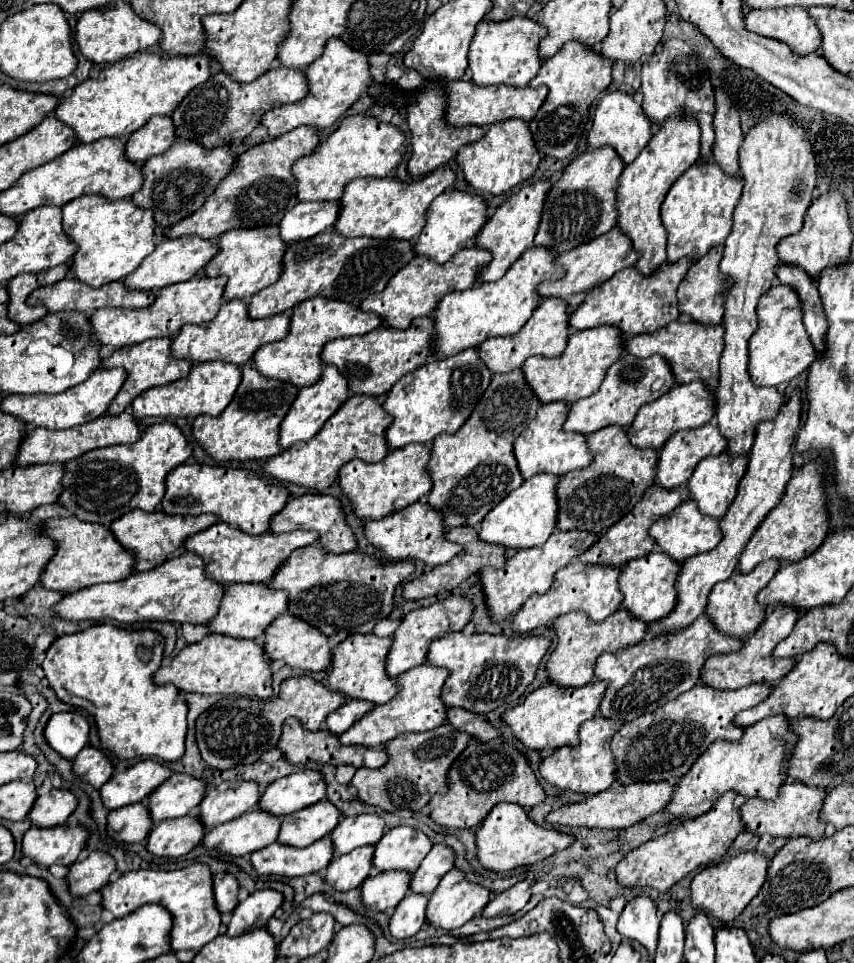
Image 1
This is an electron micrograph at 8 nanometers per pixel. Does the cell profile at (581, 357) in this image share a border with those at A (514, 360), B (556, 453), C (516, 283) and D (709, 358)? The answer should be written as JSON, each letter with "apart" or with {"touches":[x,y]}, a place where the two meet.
{"A":{"touches":[549,357]},"B":{"touches":[556,401]},"C":"apart","D":{"touches":[623,345]}}

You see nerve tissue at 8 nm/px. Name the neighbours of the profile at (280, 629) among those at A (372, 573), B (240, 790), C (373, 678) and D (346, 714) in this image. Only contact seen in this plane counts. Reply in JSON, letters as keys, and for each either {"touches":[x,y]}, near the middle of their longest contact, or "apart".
{"A":{"touches":[308,622]},"B":"apart","C":{"touches":[332,657]},"D":"apart"}

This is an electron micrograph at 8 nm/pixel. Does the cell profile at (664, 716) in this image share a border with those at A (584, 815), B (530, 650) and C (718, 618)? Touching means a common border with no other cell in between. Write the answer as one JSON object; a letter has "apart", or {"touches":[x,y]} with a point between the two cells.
{"A":{"touches":[646,781]},"B":"apart","C":"apart"}

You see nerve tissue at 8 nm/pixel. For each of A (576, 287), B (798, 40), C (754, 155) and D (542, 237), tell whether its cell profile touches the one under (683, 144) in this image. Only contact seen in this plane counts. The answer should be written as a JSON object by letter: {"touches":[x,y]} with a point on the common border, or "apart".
{"A":{"touches":[631,242]},"B":"apart","C":"apart","D":{"touches":[616,194]}}

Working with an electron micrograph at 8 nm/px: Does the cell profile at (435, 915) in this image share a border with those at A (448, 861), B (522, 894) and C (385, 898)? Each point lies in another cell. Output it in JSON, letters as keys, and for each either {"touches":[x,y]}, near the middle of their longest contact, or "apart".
{"A":{"touches":[441,880]},"B":{"touches":[487,904]},"C":"apart"}

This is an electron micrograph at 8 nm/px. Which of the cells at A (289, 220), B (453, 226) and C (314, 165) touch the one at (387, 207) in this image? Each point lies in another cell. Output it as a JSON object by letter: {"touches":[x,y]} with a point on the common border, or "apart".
{"A":{"touches":[338,215]},"B":{"touches":[426,212]},"C":{"touches":[363,177]}}

